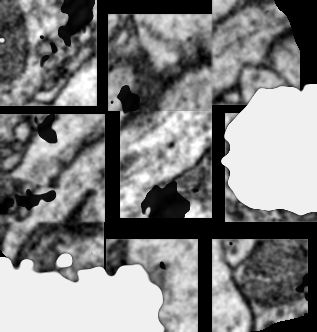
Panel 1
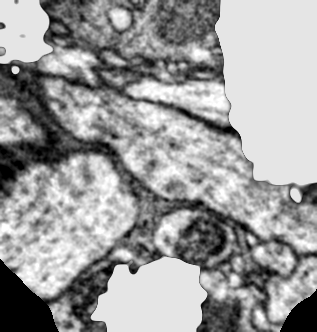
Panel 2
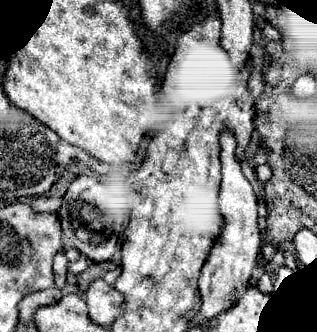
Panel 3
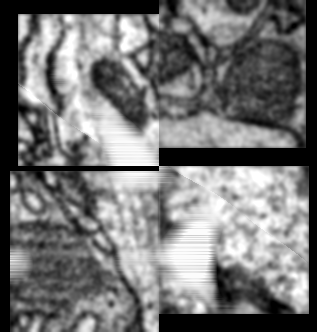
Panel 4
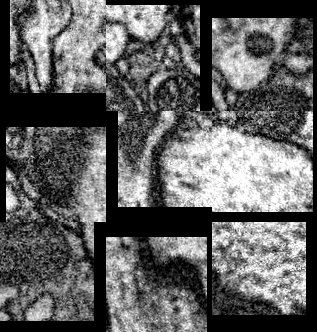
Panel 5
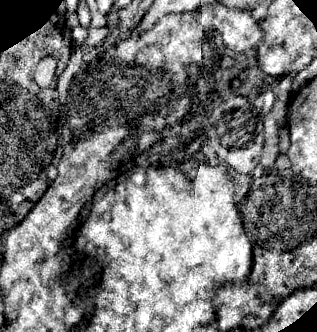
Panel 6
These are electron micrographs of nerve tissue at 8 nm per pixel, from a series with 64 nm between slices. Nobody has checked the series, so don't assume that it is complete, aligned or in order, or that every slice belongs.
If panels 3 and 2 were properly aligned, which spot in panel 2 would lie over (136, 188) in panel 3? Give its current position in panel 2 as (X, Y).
(171, 188)

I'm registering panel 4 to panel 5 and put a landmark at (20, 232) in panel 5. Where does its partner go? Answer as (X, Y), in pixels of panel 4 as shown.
(61, 260)

